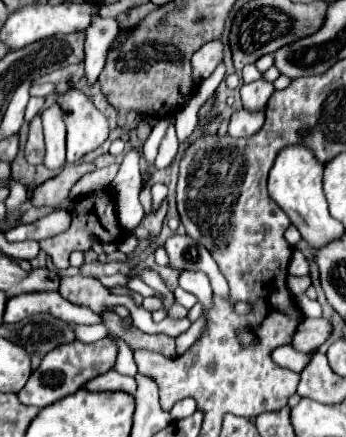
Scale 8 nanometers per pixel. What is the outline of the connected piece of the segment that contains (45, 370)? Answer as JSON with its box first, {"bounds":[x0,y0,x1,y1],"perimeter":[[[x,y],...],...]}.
{"bounds":[18,339,118,409],"perimeter":[[[100,339],[90,345],[80,341],[74,341],[72,345],[60,345],[60,349],[54,349],[54,353],[48,353],[42,359],[40,369],[32,373],[32,377],[28,379],[28,385],[18,393],[18,401],[22,405],[34,405],[40,409],[48,407],[54,401],[60,401],[66,395],[72,395],[74,391],[84,387],[84,383],[90,381],[92,377],[112,369],[116,361],[116,353],[118,353],[118,347],[112,339]]]}

